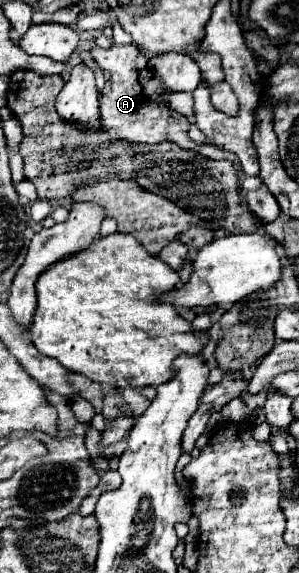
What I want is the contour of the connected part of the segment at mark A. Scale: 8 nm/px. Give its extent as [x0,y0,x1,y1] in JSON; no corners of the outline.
[94,45,242,171]

